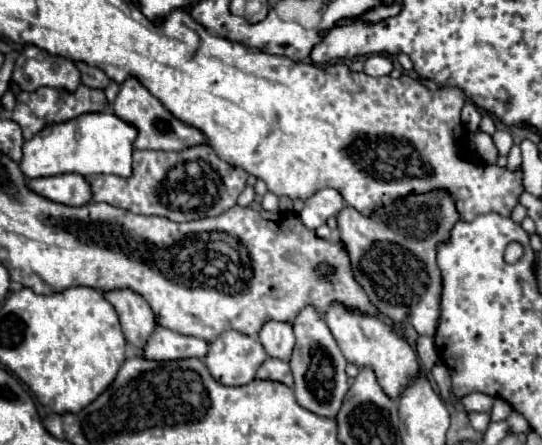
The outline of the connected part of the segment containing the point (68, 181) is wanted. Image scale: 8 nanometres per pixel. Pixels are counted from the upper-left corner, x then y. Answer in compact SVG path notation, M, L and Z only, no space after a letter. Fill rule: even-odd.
M61 173L53 177L29 179L29 187L47 199L63 205L87 205L93 197L89 179L79 173Z

